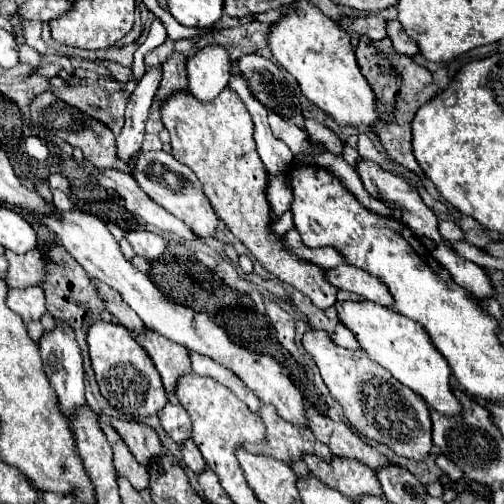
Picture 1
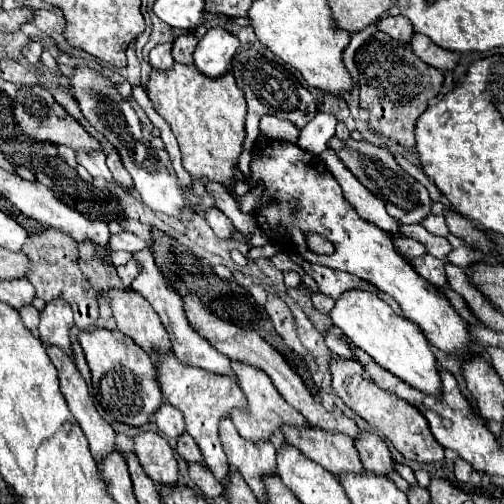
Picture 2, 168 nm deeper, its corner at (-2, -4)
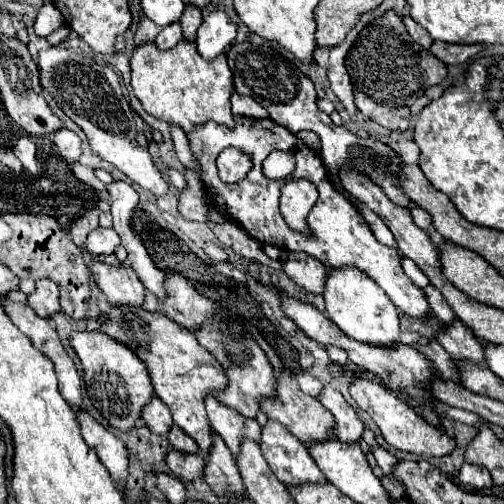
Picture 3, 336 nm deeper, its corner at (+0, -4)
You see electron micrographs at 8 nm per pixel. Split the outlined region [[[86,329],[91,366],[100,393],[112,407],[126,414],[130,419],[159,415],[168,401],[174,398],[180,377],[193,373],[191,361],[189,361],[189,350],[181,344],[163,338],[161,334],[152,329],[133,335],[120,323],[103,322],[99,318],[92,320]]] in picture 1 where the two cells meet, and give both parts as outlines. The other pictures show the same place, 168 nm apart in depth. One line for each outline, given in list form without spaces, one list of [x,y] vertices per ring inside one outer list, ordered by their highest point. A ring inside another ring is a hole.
[[[99,318],[92,320],[86,329],[91,366],[102,397],[130,419],[159,415],[171,398],[167,397],[150,357],[135,342],[135,335],[120,323],[103,322]]]
[[[152,329],[135,335],[135,342],[142,346],[156,367],[157,373],[160,373],[167,397],[174,398],[180,377],[193,373],[189,350],[181,344],[163,338]]]

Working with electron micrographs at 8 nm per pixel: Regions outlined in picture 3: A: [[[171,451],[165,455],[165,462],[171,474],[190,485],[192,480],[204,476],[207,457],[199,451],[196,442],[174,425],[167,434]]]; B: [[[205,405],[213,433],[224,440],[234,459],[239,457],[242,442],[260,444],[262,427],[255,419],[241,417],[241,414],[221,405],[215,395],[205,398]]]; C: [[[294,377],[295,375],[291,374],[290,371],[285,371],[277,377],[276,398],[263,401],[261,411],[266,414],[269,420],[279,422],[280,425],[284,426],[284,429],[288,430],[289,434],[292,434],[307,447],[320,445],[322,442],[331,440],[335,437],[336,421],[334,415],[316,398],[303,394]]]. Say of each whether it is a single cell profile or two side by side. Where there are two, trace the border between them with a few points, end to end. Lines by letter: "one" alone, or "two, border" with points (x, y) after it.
A: two, border (171, 449), (182, 453), (199, 451)
B: one
C: one

